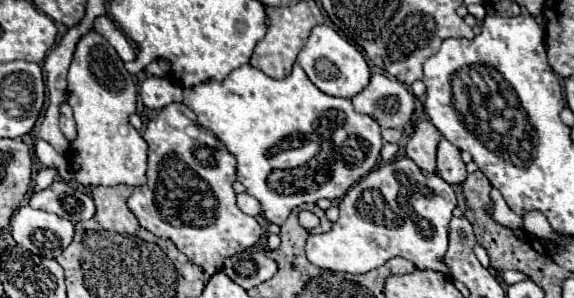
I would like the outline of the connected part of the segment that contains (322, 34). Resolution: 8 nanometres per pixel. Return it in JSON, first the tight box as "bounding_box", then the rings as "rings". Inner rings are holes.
{"bounding_box":[297,25,371,99],"rings":[[[327,25],[313,27],[305,47],[299,51],[297,63],[323,93],[335,97],[347,97],[347,99],[355,97],[359,91],[363,91],[369,85],[369,77],[371,77],[369,65],[361,55],[361,51],[357,51],[351,43],[347,43],[343,37],[337,35],[337,31],[333,31]]]}

